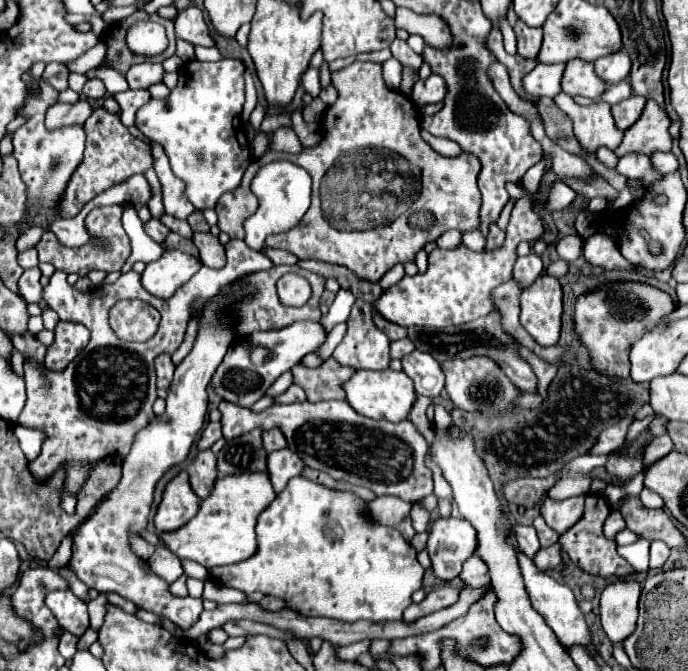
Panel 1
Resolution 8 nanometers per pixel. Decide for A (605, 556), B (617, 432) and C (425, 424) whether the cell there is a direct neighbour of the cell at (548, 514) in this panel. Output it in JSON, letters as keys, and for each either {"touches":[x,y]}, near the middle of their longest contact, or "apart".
{"A":{"touches":[579,518]},"B":"apart","C":"apart"}

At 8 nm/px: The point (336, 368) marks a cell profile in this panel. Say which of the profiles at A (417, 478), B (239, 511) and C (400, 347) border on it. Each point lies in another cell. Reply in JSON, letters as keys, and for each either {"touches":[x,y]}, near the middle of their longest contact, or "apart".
{"A":{"touches":[325,400]},"B":"apart","C":"apart"}

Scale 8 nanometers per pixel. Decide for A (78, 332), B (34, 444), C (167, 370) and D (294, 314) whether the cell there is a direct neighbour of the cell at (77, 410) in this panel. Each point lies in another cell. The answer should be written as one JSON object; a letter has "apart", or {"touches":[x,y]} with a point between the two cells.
{"A":{"touches":[80,351]},"B":{"touches":[42,441]},"C":{"touches":[155,369]},"D":{"touches":[256,271]}}

